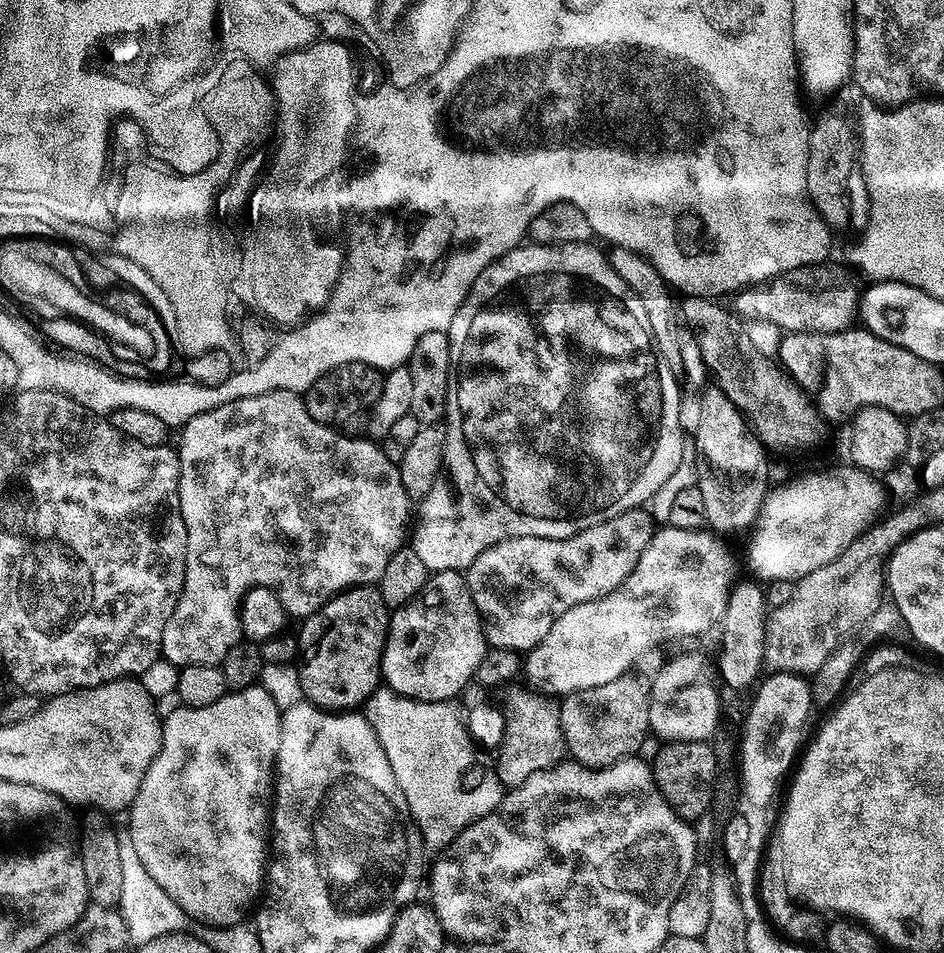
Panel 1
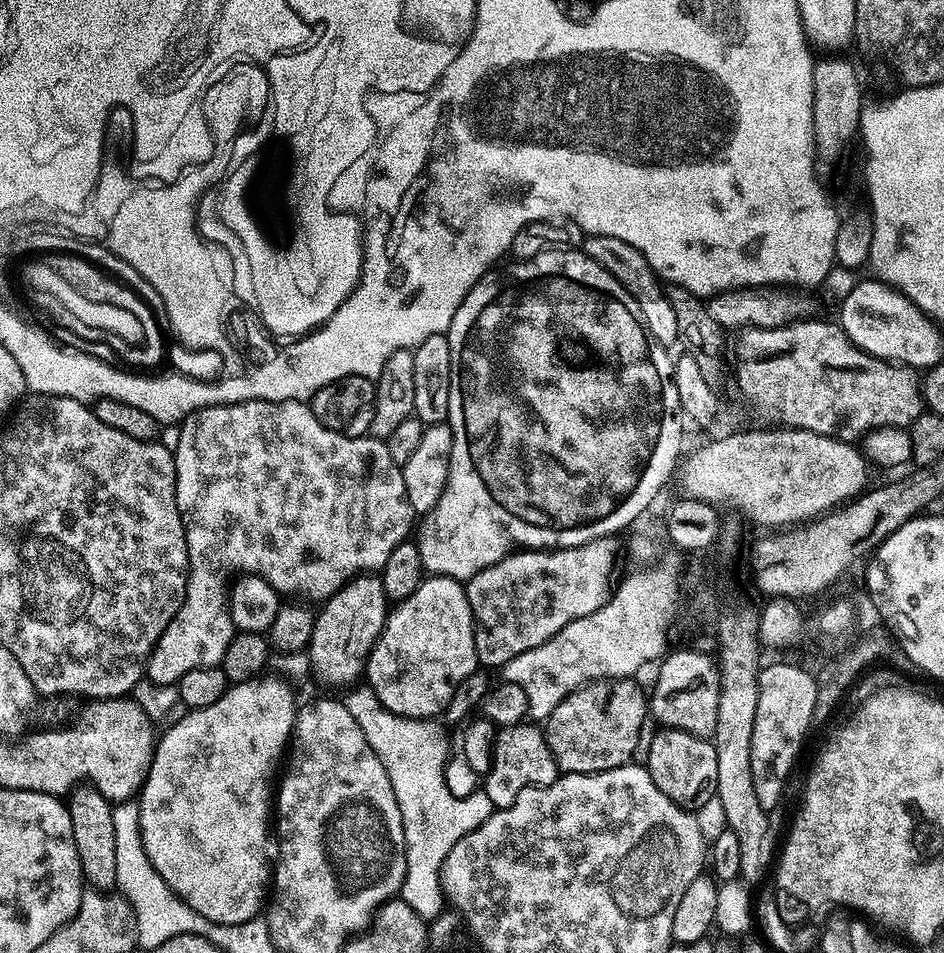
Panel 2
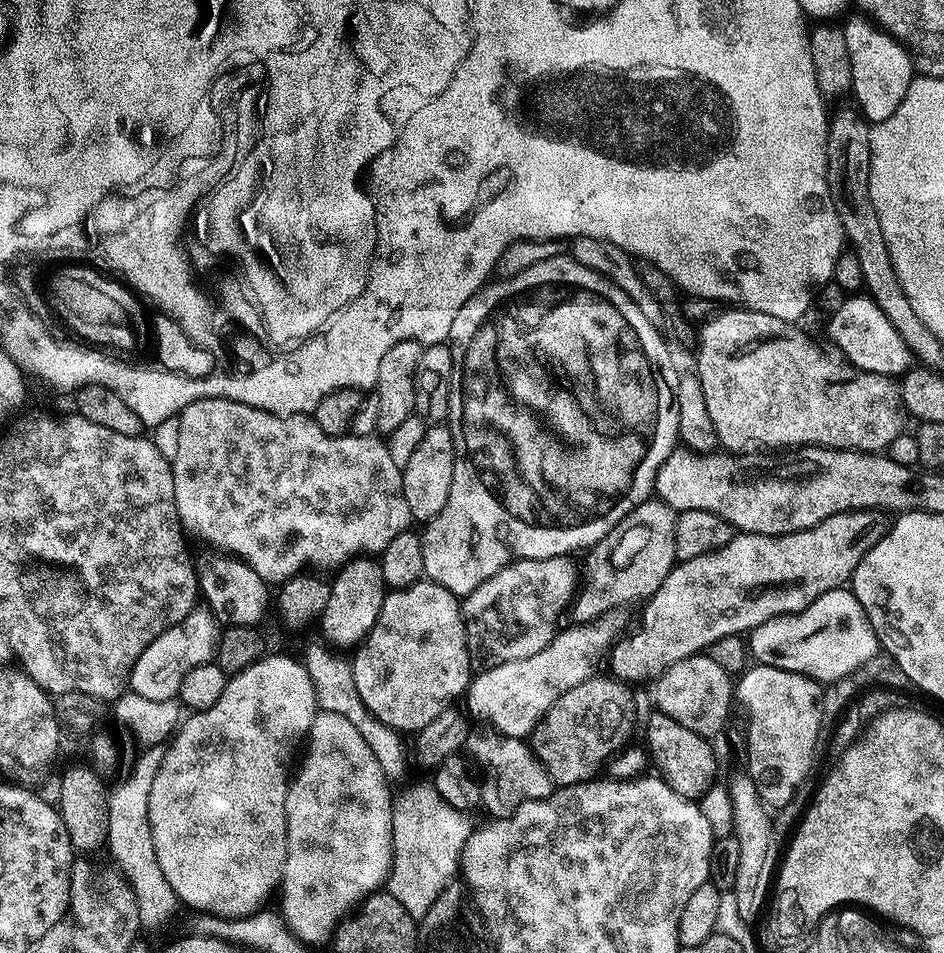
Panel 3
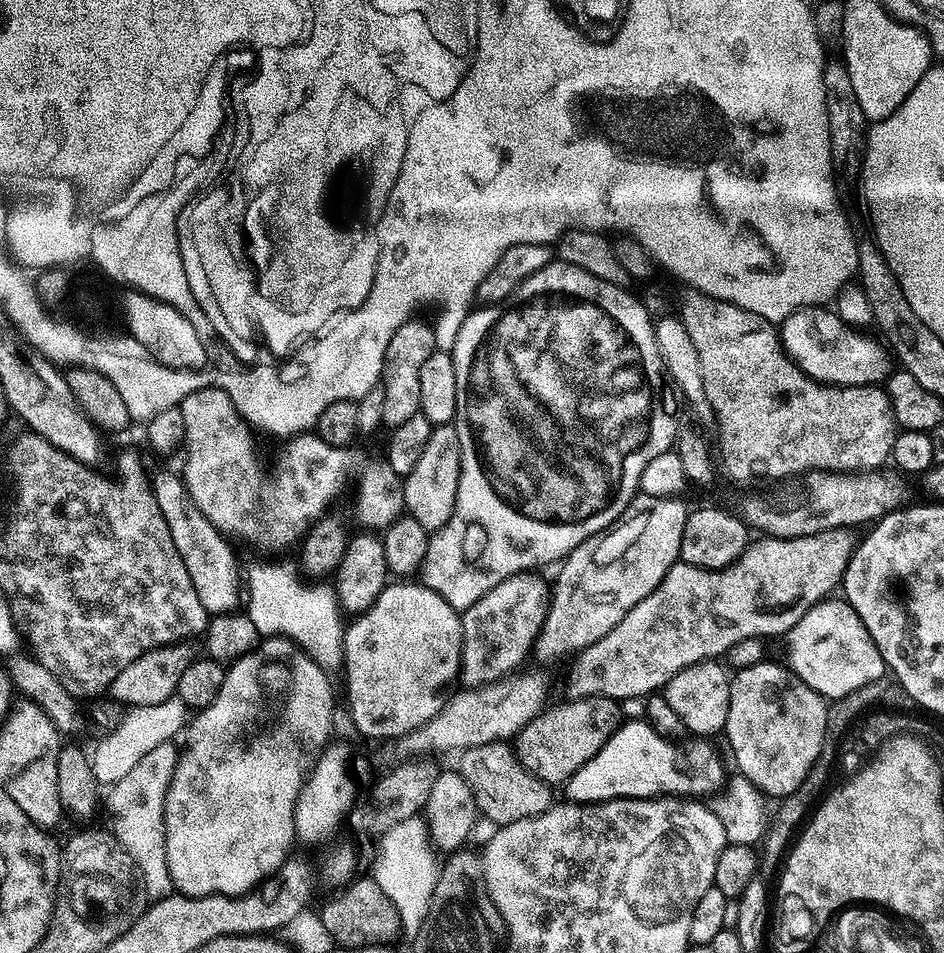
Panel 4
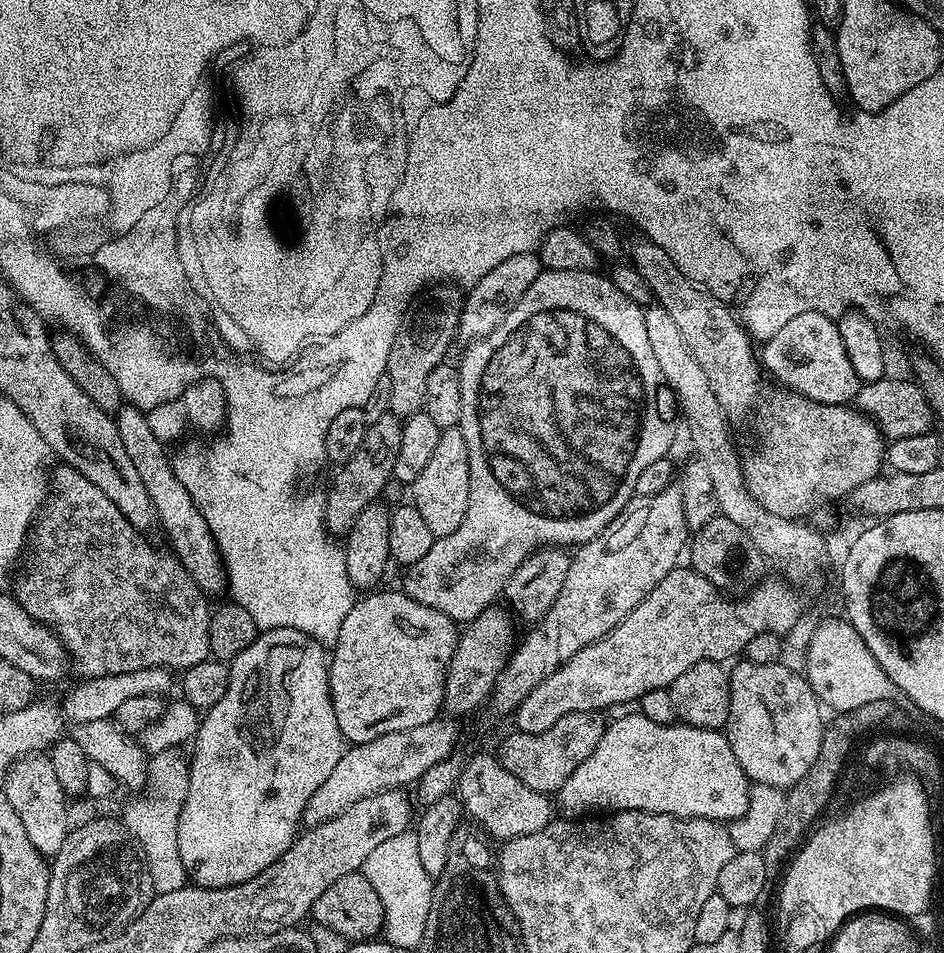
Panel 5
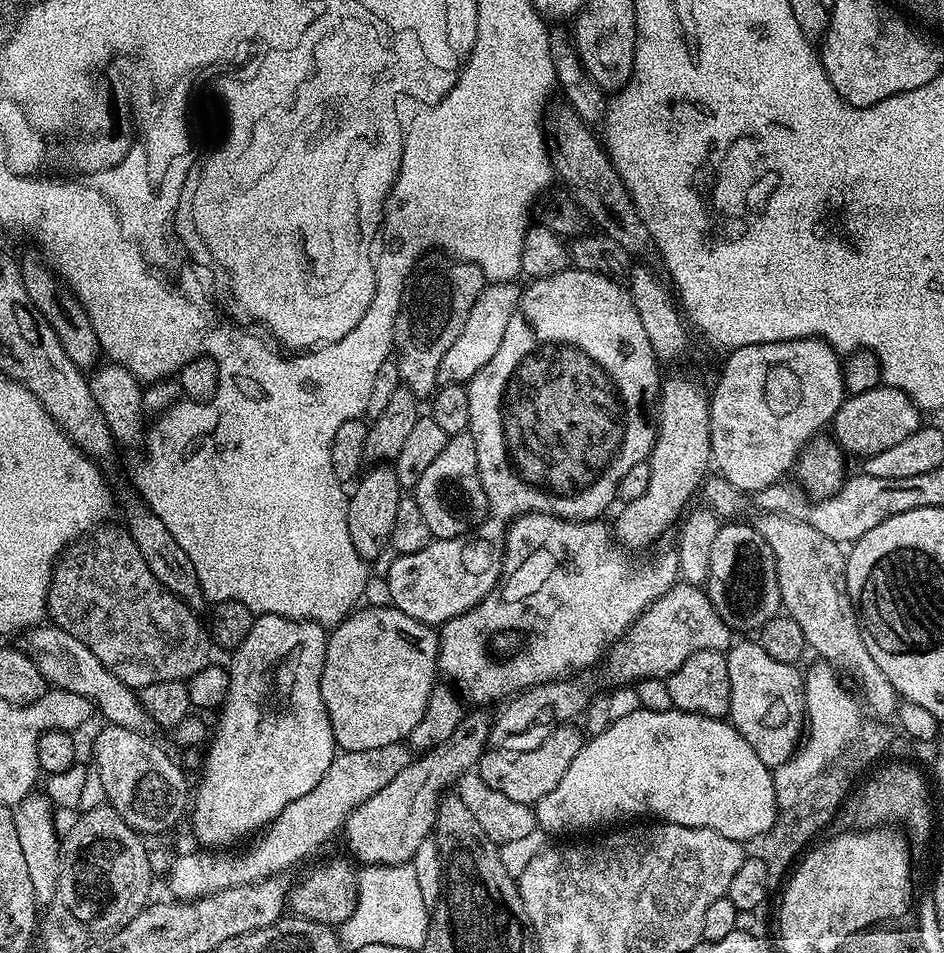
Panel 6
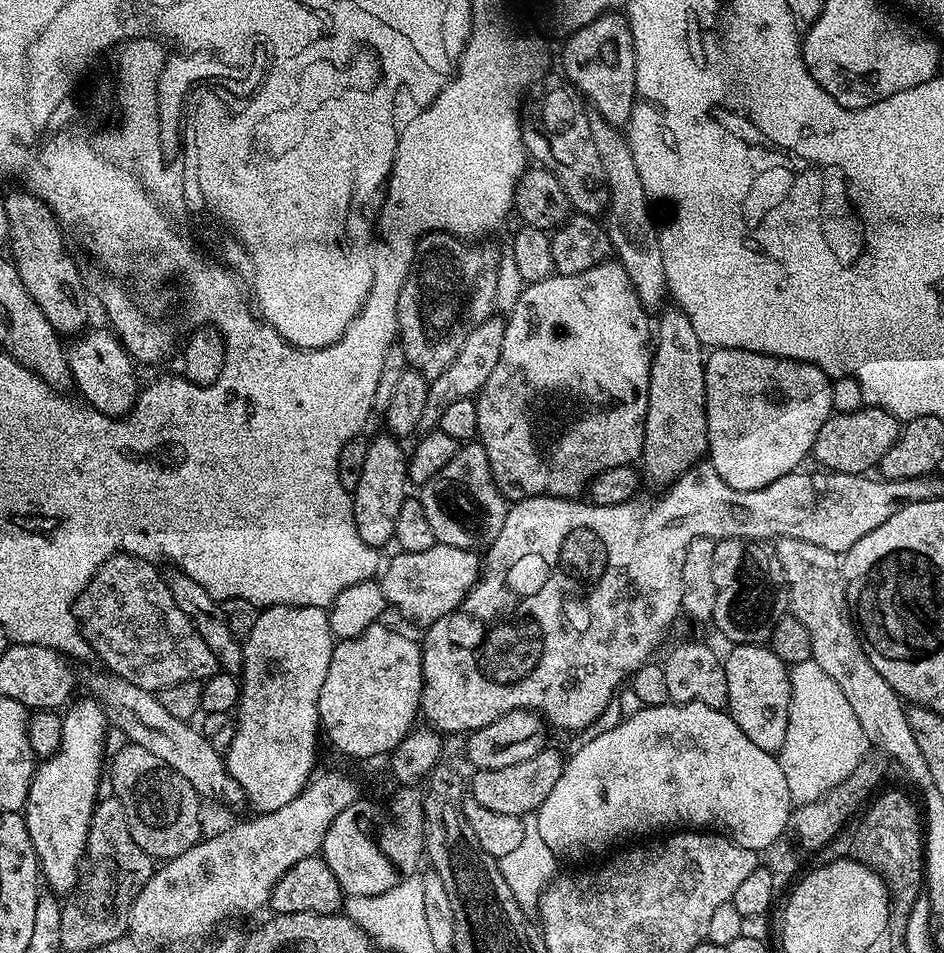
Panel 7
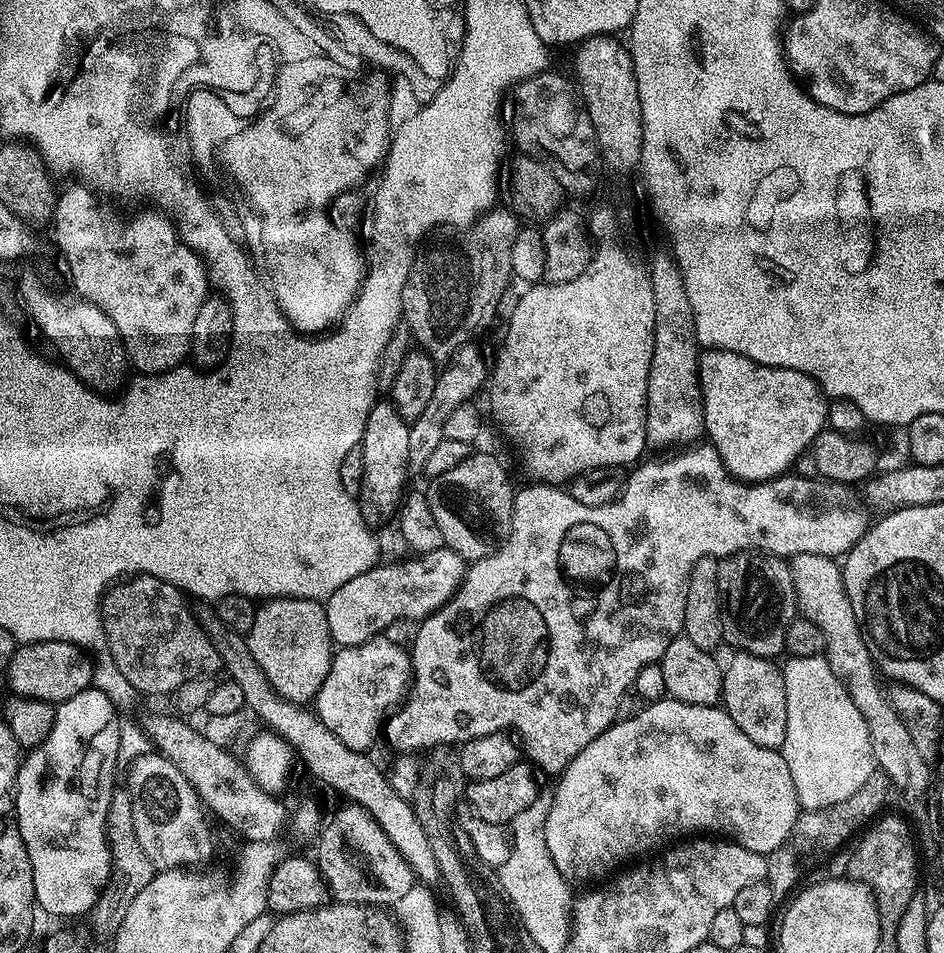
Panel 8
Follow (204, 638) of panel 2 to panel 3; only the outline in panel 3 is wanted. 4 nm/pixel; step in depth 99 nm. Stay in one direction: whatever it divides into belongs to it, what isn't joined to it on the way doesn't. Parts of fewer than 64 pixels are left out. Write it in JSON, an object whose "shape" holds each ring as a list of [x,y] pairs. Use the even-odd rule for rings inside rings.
{"shape":[[[202,398],[198,402],[190,402],[190,406],[182,409],[175,424],[176,453],[171,453],[170,463],[174,478],[174,502],[185,533],[189,537],[197,536],[198,539],[213,544],[221,553],[243,560],[252,567],[254,574],[261,576],[269,586],[279,586],[285,580],[301,575],[305,570],[316,570],[312,568],[339,570],[350,560],[382,553],[386,550],[386,546],[390,546],[390,542],[394,542],[394,538],[398,538],[398,534],[409,531],[413,523],[410,506],[406,506],[402,490],[402,470],[394,466],[388,445],[379,435],[331,436],[318,427],[311,415],[276,416],[273,412],[258,410],[254,406],[228,398]],[[207,607],[193,608],[190,614],[186,614],[186,618],[182,618],[182,622],[166,629],[158,638],[154,638],[154,642],[150,642],[150,646],[146,646],[146,650],[142,650],[142,658],[134,662],[131,691],[142,694],[142,698],[177,699],[182,678],[190,674],[194,666],[213,663],[220,633],[218,621]]]}

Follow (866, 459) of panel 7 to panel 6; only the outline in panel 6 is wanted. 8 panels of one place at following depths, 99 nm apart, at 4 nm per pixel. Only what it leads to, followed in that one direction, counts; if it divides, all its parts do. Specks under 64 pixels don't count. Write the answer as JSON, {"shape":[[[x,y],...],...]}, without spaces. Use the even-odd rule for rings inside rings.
{"shape":[[[879,386],[865,393],[849,395],[834,414],[830,425],[831,435],[849,457],[869,458],[905,441],[922,427],[921,409],[901,388]]]}

